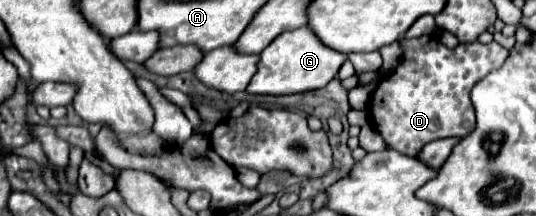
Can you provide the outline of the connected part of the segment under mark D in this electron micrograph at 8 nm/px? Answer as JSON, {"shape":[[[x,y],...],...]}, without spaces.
{"shape":[[[420,36],[414,40],[402,38],[400,42],[404,44],[402,62],[392,74],[388,74],[386,78],[378,82],[378,86],[374,88],[370,96],[370,104],[368,104],[372,122],[376,124],[376,130],[384,138],[386,146],[402,154],[416,156],[422,152],[424,144],[432,140],[450,138],[450,136],[458,136],[458,138],[468,136],[468,132],[472,132],[472,128],[476,126],[476,116],[474,116],[474,108],[470,102],[470,90],[490,70],[500,68],[500,64],[504,64],[504,60],[508,58],[508,50],[496,42],[490,42],[490,44],[470,42],[470,44],[458,44],[456,48],[446,48],[432,36]]]}

